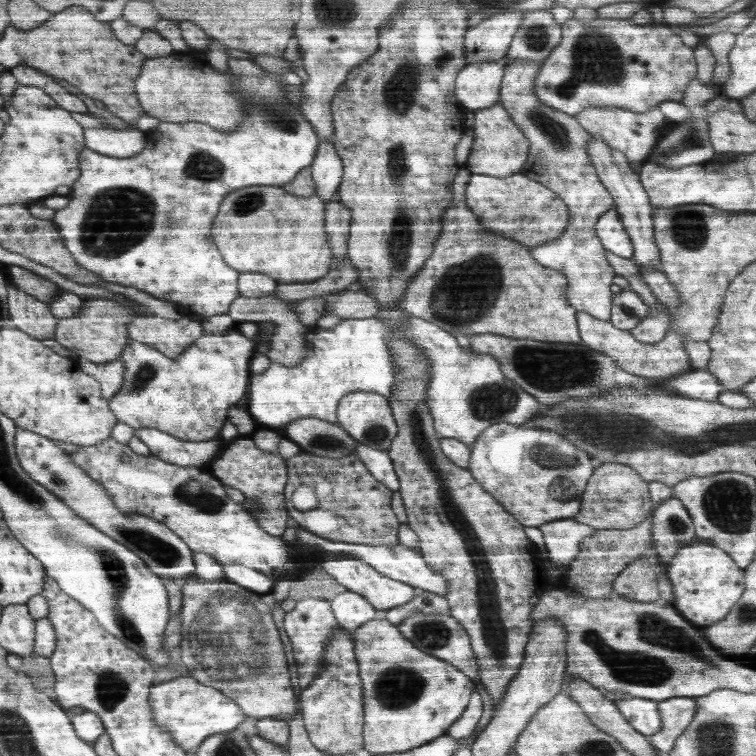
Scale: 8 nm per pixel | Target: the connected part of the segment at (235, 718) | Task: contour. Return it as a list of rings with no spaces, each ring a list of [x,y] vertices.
[[[190,674],[154,685],[151,690],[151,705],[154,722],[162,730],[172,734],[178,746],[188,753],[194,753],[210,734],[236,730],[246,720],[244,710],[233,699],[214,687],[206,686]]]

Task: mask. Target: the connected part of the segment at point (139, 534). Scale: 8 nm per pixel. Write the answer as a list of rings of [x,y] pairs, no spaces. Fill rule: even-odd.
[[[19,429],[16,454],[20,457],[21,465],[34,480],[49,487],[54,494],[74,507],[83,518],[140,556],[154,574],[161,575],[164,579],[177,579],[193,572],[193,550],[180,536],[169,530],[165,523],[140,514],[124,514],[122,510],[118,510],[114,498],[108,494],[102,482],[98,482],[82,466],[78,466],[74,462],[73,454],[54,444],[52,438],[46,438],[45,435],[36,434],[31,430]]]

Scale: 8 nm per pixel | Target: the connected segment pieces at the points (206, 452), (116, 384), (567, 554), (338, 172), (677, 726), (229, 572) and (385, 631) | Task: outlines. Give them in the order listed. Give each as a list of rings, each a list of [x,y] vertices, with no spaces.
[[[153,428],[135,429],[133,436],[150,447],[150,454],[178,466],[208,467],[219,456],[219,442],[184,442],[174,435]]]
[[[89,358],[79,359],[82,368],[84,368],[91,375],[94,375],[103,384],[105,397],[112,400],[118,390],[124,384],[124,372],[126,372],[126,365],[122,359],[118,359],[109,363],[98,364],[92,362]]]
[[[571,519],[548,522],[539,527],[539,531],[544,535],[546,558],[544,563],[550,562],[555,566],[569,566],[579,554],[580,546],[585,539],[592,537],[597,530],[584,523],[575,522]]]
[[[321,142],[320,152],[312,165],[313,182],[316,183],[316,196],[323,203],[336,196],[343,178],[343,164],[332,142]]]
[[[674,697],[657,701],[657,709],[662,730],[656,734],[650,734],[648,738],[653,747],[669,753],[674,748],[676,739],[692,722],[698,705],[694,697]]]
[[[226,563],[223,566],[223,571],[224,580],[237,583],[239,586],[244,586],[248,590],[254,590],[254,592],[263,595],[272,592],[276,584],[272,577],[262,571],[239,563]]]
[[[384,618],[350,630],[358,638],[358,667],[364,684],[365,749],[376,755],[406,752],[446,735],[470,702],[475,684],[466,673],[425,654]]]

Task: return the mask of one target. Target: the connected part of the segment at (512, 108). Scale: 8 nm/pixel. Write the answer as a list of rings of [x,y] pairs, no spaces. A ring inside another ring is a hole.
[[[514,61],[504,69],[501,82],[501,104],[509,112],[515,123],[524,131],[532,143],[528,164],[520,170],[528,179],[540,182],[549,190],[560,195],[568,207],[568,226],[560,238],[550,240],[540,246],[532,246],[533,257],[542,266],[561,270],[569,277],[569,302],[593,318],[610,321],[613,296],[610,286],[617,271],[605,256],[605,247],[598,238],[596,226],[605,213],[613,208],[614,201],[608,188],[601,182],[597,168],[593,166],[589,154],[592,135],[577,122],[575,117],[546,107],[537,96],[536,79],[540,73],[541,62]]]

